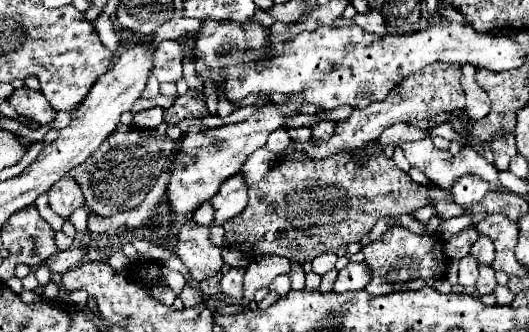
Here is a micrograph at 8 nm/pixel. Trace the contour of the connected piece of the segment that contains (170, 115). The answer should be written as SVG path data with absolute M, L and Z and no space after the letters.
M186 92L184 96L180 96L176 100L176 104L172 108L168 108L164 112L164 122L166 124L176 124L184 118L202 118L206 116L208 108L206 108L206 102L204 102L204 96L202 94L194 94L194 92Z

